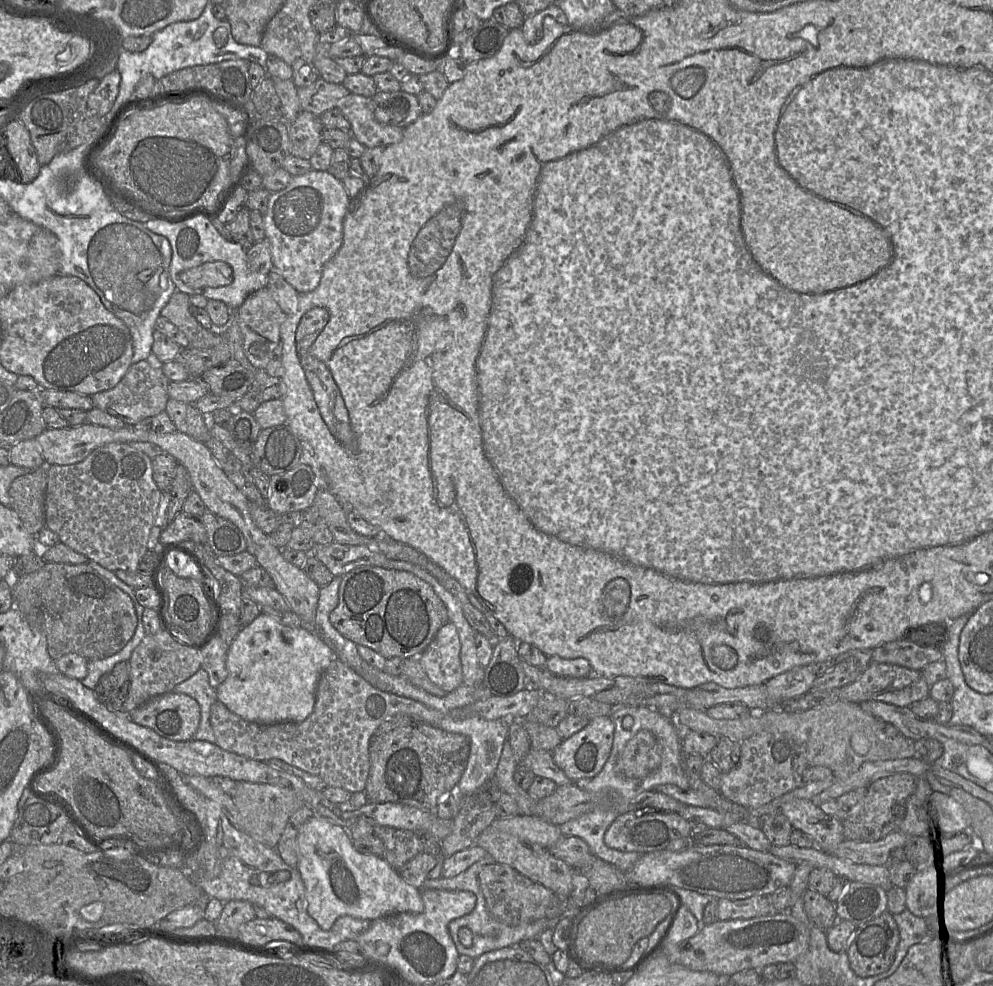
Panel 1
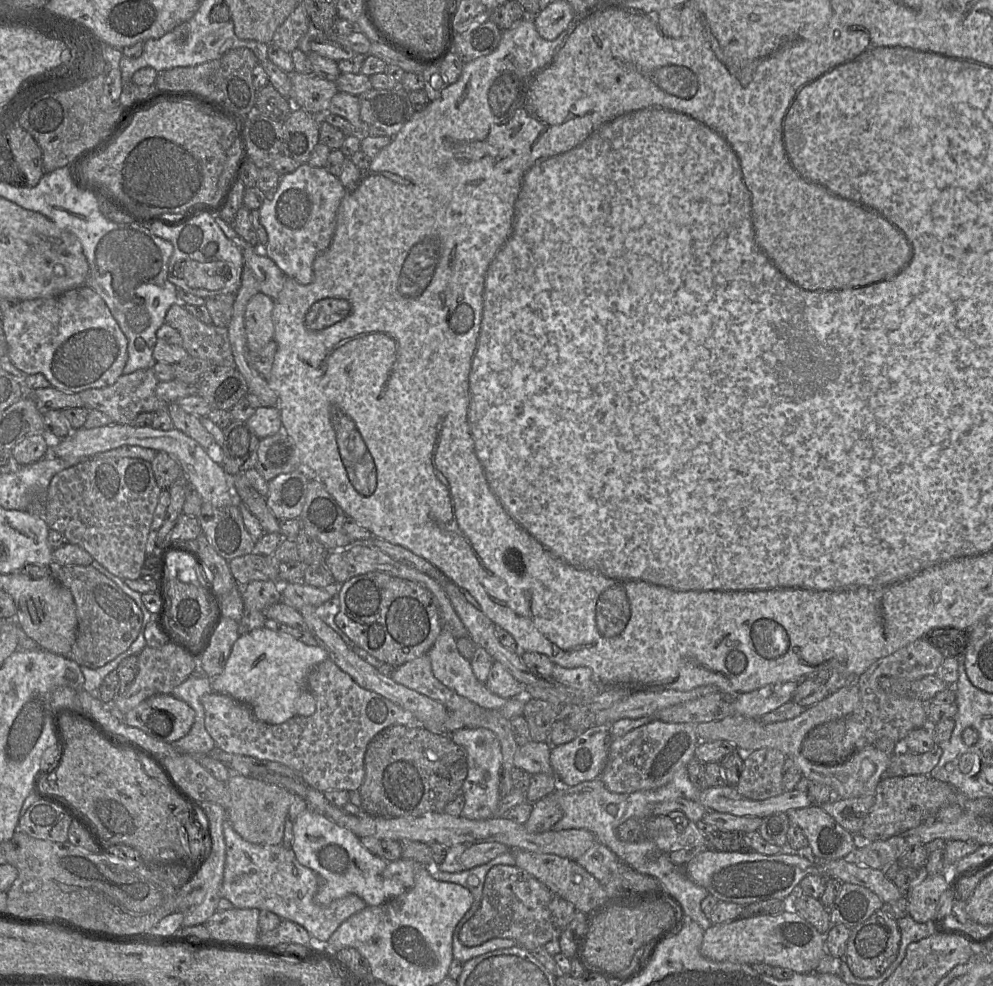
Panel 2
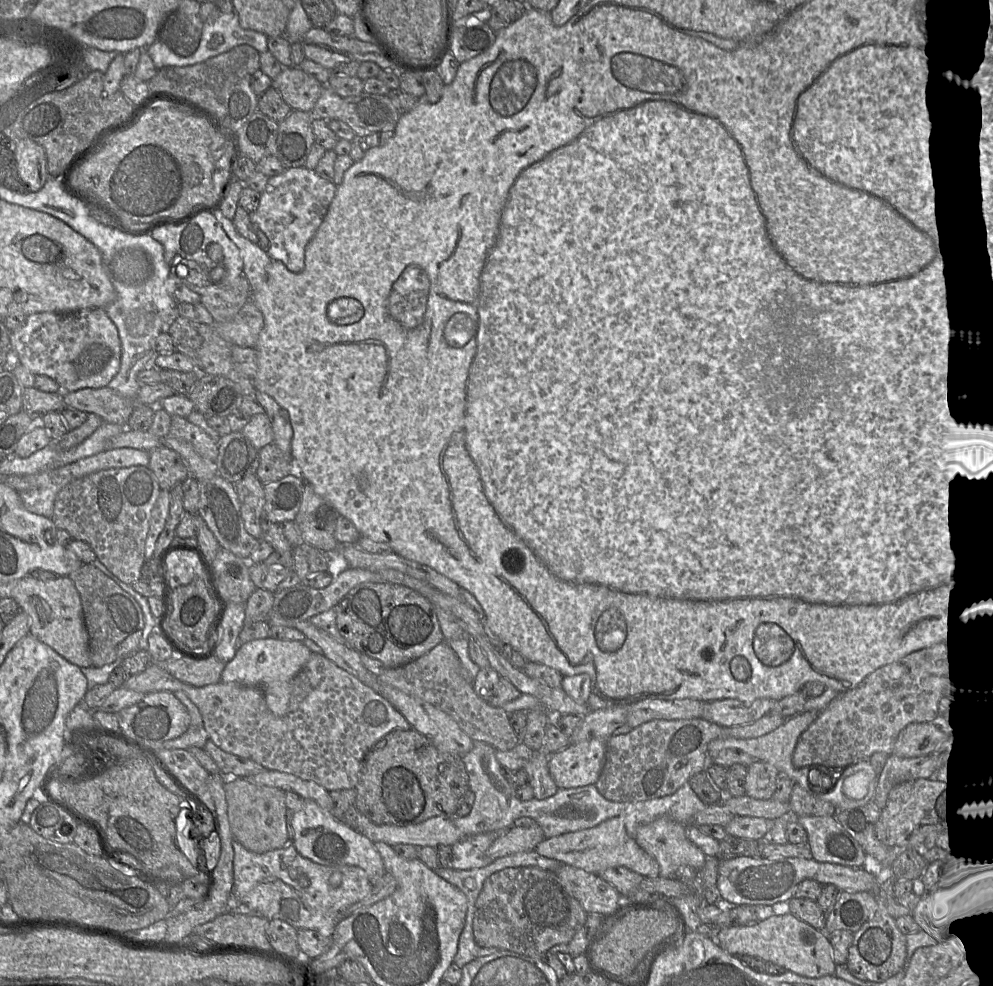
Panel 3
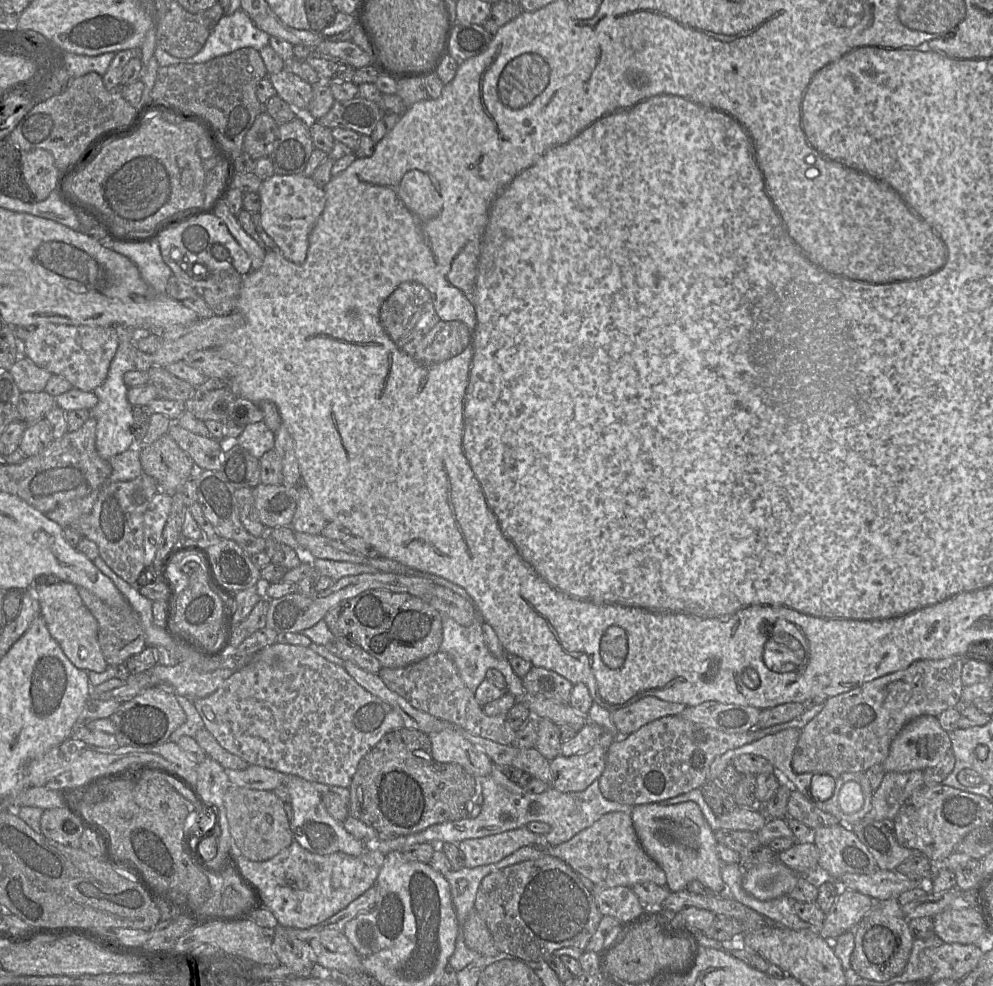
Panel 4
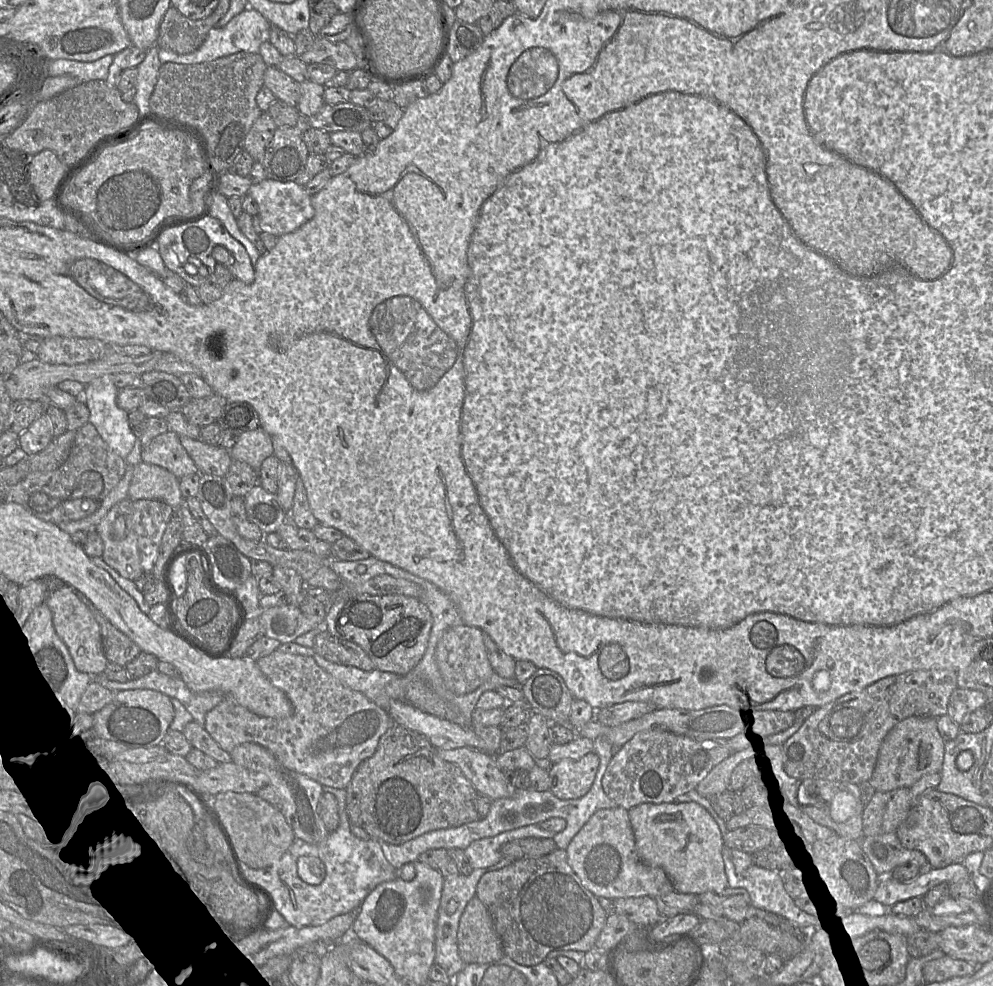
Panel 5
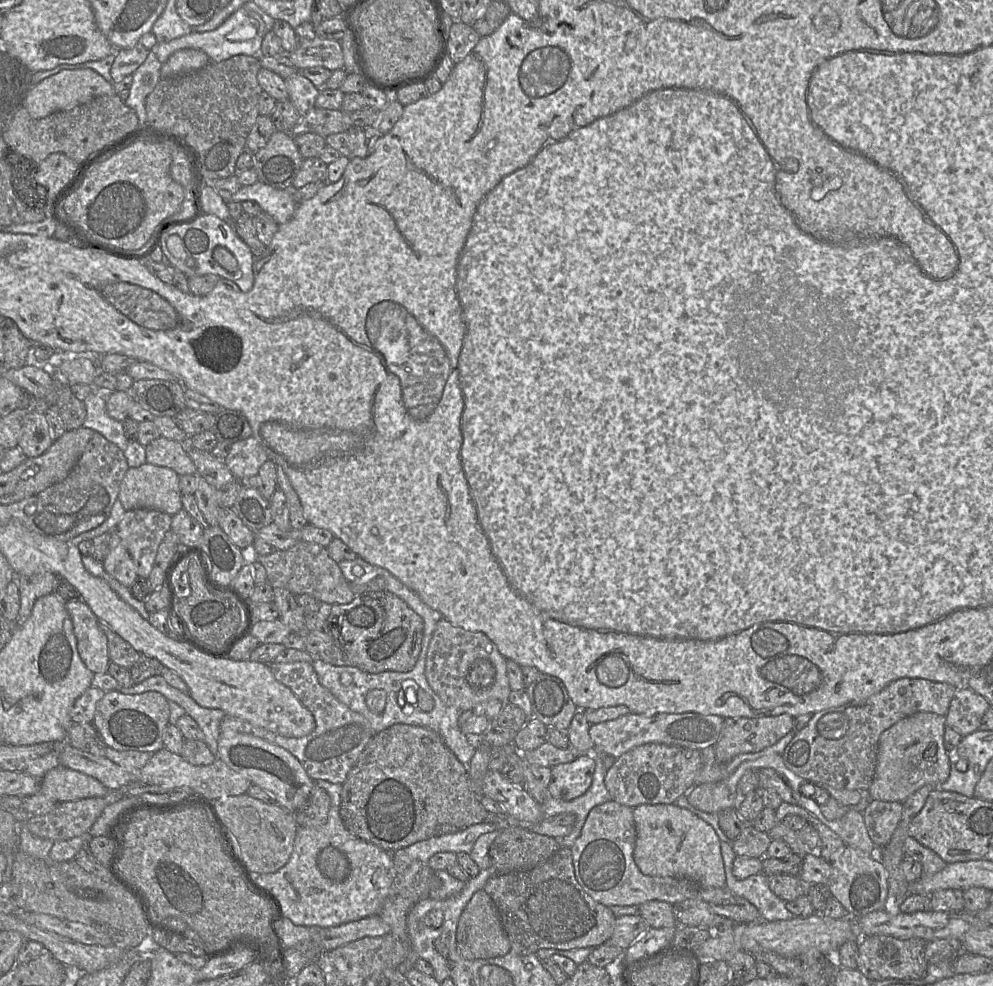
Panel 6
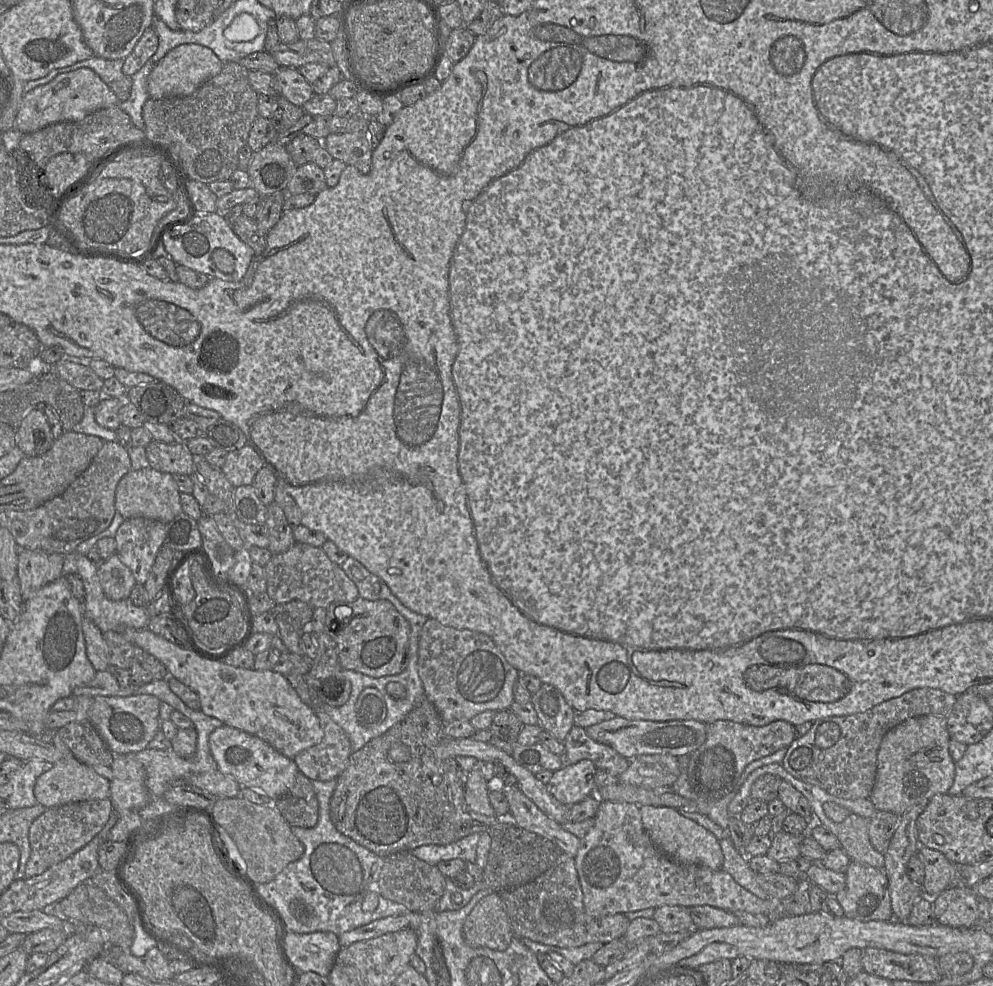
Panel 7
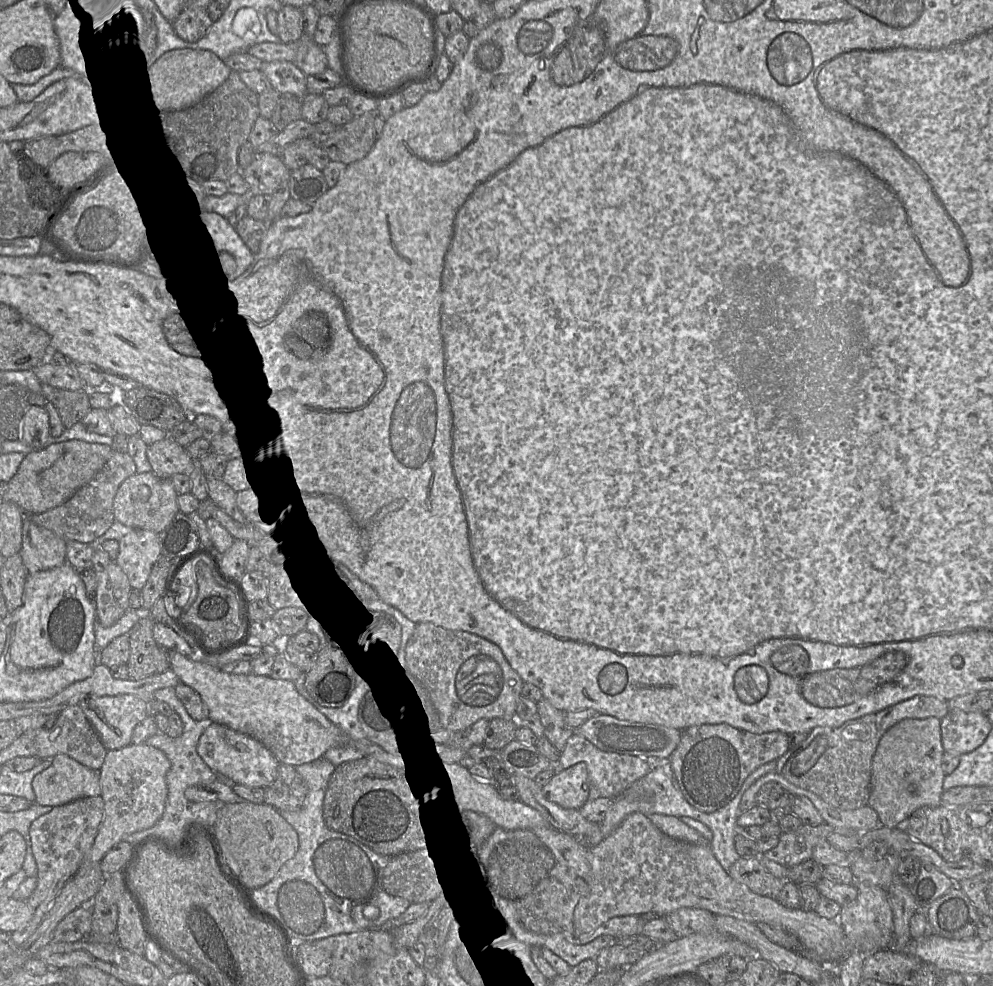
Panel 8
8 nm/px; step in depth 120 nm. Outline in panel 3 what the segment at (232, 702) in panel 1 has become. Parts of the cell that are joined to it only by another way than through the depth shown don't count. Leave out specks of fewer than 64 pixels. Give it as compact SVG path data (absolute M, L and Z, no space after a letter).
M271 636L252 640L238 647L233 659L226 663L220 682L235 682L260 689L268 709L275 716L282 717L289 708L292 681L307 663L311 653L300 641L278 640Z

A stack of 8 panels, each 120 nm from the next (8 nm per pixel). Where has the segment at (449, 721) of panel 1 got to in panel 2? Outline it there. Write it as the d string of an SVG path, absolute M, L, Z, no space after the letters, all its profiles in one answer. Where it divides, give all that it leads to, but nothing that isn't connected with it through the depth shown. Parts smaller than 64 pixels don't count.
M461 728L449 734L452 741L467 752L467 777L460 789L465 804L460 816L470 820L485 820L496 817L501 799L499 793L502 768L501 746L497 736L486 728Z

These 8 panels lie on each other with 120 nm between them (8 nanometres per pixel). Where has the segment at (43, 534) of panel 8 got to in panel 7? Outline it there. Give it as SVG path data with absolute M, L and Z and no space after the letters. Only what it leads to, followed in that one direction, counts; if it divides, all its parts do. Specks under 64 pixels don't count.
M19 548L17 577L20 581L23 602L28 600L41 587L60 578L63 575L63 564L64 555Z

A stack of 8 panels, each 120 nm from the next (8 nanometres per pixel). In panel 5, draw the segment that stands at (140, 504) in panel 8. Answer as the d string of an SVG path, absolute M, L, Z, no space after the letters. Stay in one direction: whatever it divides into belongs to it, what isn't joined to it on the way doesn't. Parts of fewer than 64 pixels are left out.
M143 462L134 466L128 499L159 500L173 509L179 508L184 501L175 475L162 467Z

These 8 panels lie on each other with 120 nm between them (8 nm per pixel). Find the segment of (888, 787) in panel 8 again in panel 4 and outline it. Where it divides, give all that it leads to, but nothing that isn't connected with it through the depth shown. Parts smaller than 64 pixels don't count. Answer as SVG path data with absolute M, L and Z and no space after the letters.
M923 715L906 723L898 732L890 744L889 754L883 763L885 772L909 772L913 770L925 770L937 764L951 749L951 741L948 733L941 727L937 717Z

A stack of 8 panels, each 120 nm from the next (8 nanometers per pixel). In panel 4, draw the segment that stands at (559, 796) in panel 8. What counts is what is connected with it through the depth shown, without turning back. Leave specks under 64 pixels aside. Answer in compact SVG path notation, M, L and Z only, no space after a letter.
M593 748L572 756L558 755L549 763L551 788L563 793L580 792L600 778L606 765L606 750Z

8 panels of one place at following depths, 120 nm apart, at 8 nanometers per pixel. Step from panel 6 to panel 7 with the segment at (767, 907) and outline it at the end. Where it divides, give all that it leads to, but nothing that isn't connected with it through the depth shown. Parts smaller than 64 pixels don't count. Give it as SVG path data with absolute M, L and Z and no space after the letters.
M729 833L726 838L719 841L719 845L724 857L722 870L731 875L738 885L756 895L758 898L771 900L772 897L759 885L757 873L749 867L748 858L734 847Z

